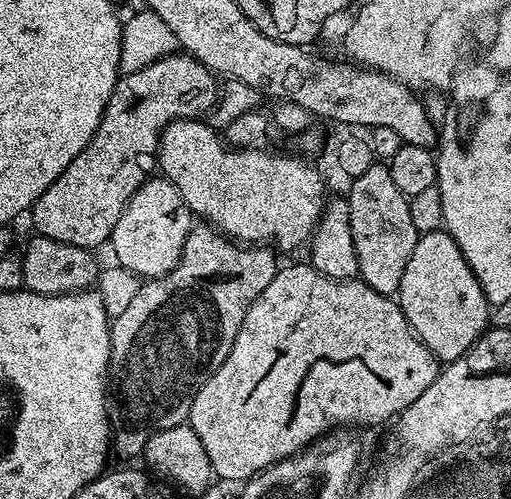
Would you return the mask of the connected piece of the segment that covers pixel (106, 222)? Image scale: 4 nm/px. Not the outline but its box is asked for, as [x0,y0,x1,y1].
[31,51,219,251]

